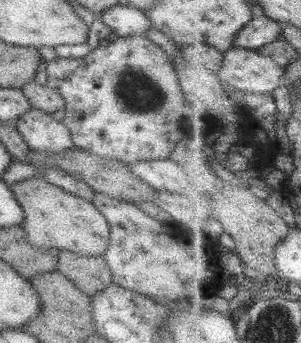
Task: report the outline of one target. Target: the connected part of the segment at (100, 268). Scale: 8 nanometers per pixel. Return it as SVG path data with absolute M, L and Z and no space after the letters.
M66 250L56 252L54 271L70 279L88 297L96 295L112 283L110 270L100 255L83 256Z

